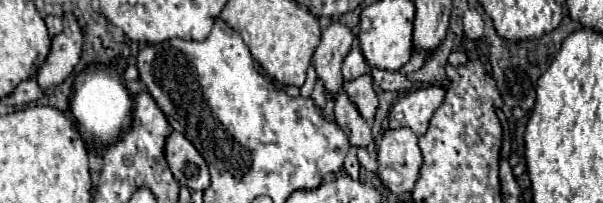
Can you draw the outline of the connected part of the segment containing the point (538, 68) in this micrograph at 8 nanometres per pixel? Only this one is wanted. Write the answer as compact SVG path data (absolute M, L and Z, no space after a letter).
M566 17L562 21L560 27L556 27L554 31L546 33L544 37L540 39L526 39L526 41L506 41L506 39L500 39L492 27L492 21L490 19L484 19L484 37L486 39L492 39L492 49L490 49L490 65L492 65L492 77L498 85L498 91L502 95L502 101L504 101L504 107L506 109L512 109L514 105L522 107L524 111L530 111L534 107L534 101L536 101L536 81L538 77L550 67L550 63L554 61L554 57L558 55L560 51L560 45L562 41L572 33L576 31L580 25L576 21L572 21L570 17Z

